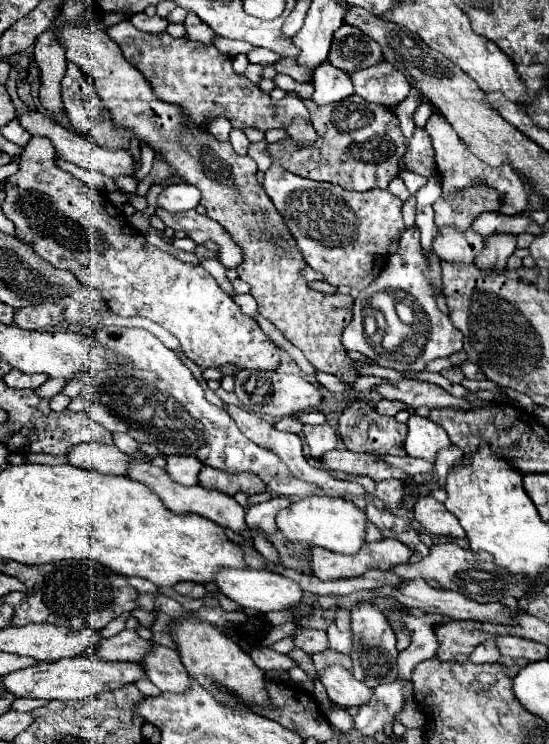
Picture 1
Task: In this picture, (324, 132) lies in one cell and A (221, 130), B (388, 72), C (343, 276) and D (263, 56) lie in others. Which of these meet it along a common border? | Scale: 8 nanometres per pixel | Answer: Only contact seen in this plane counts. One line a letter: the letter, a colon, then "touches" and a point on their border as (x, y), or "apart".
A: apart
B: touches (372, 101)
C: touches (327, 181)
D: apart

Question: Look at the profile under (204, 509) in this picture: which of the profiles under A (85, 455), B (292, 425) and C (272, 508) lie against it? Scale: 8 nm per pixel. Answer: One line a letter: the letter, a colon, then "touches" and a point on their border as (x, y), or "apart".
A: touches (126, 465)
B: apart
C: touches (244, 521)

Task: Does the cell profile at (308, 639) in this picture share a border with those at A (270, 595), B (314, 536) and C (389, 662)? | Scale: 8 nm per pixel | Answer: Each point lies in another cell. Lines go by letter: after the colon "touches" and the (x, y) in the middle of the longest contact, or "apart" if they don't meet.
A: apart
B: apart
C: apart

